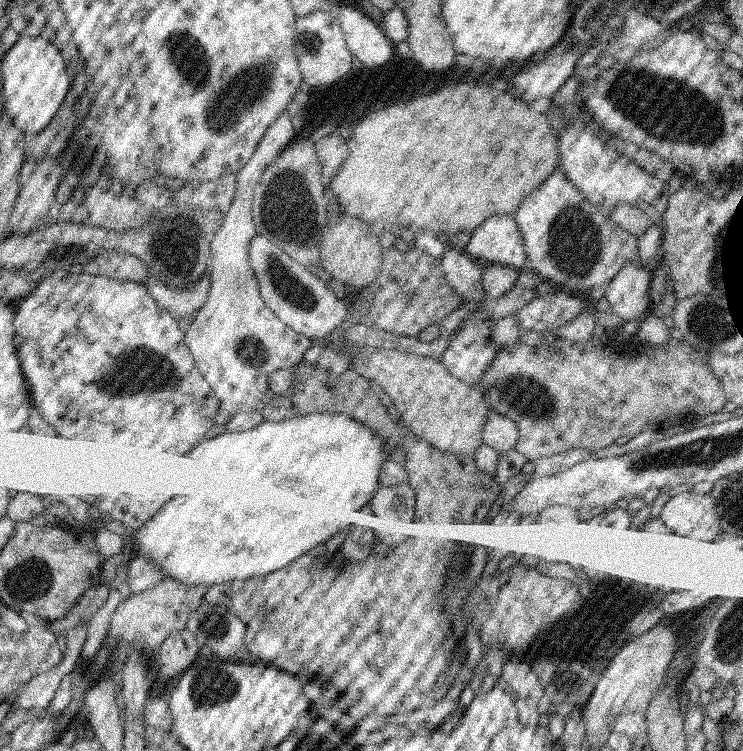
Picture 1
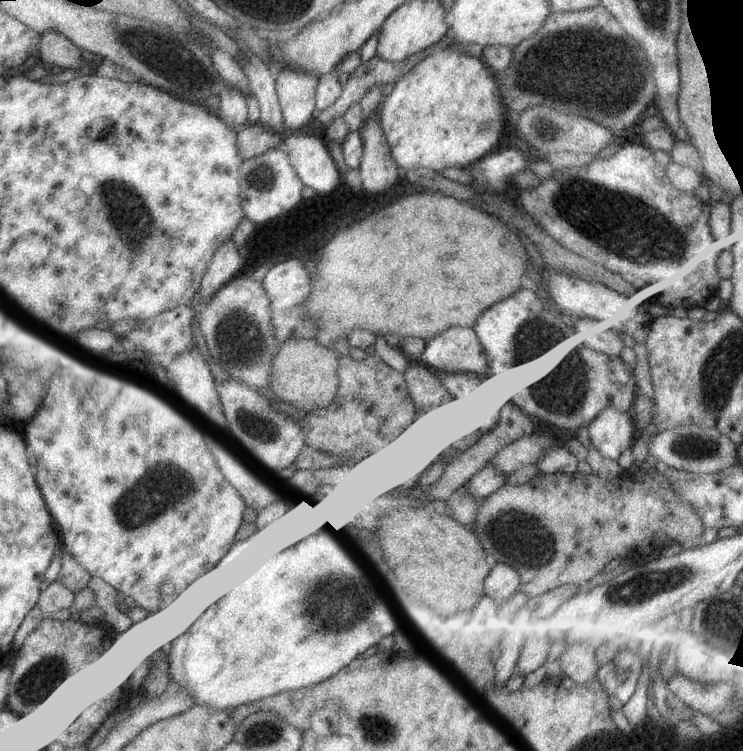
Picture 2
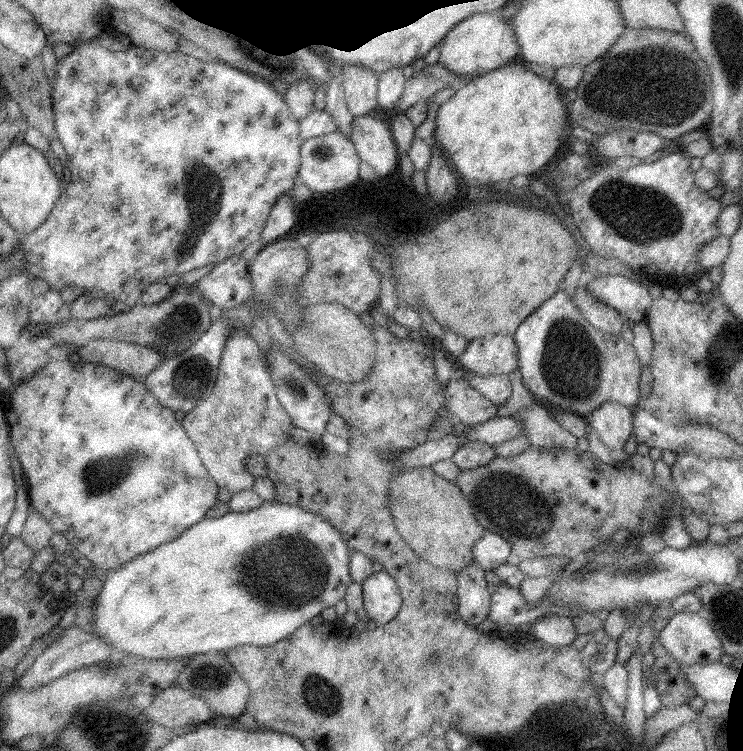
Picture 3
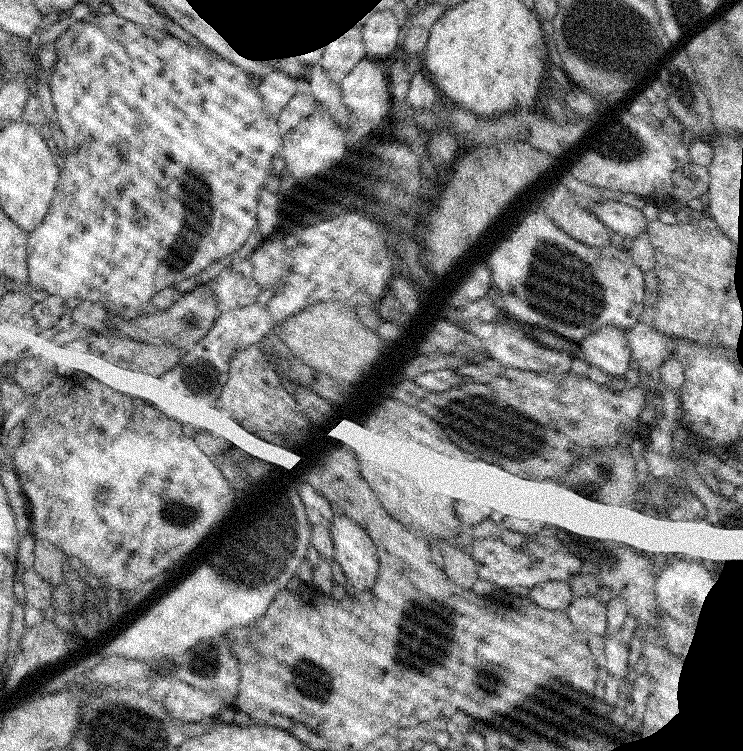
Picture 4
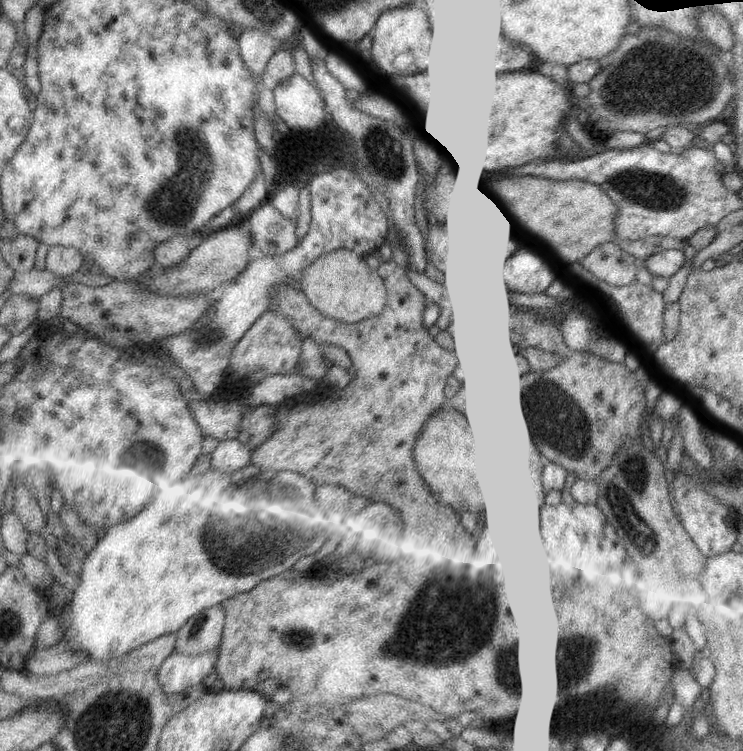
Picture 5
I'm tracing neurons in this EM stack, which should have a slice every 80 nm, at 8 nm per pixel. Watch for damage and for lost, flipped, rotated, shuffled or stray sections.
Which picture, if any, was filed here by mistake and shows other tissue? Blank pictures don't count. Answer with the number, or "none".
none

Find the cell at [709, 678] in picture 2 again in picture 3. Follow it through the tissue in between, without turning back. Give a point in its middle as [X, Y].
[688, 638]

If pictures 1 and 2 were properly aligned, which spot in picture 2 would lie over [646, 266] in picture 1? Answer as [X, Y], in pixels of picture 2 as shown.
[630, 395]

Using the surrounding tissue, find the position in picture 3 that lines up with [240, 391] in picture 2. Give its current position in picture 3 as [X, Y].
[278, 344]

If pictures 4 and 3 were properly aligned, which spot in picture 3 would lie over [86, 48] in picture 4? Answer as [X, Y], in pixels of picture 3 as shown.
[96, 80]

